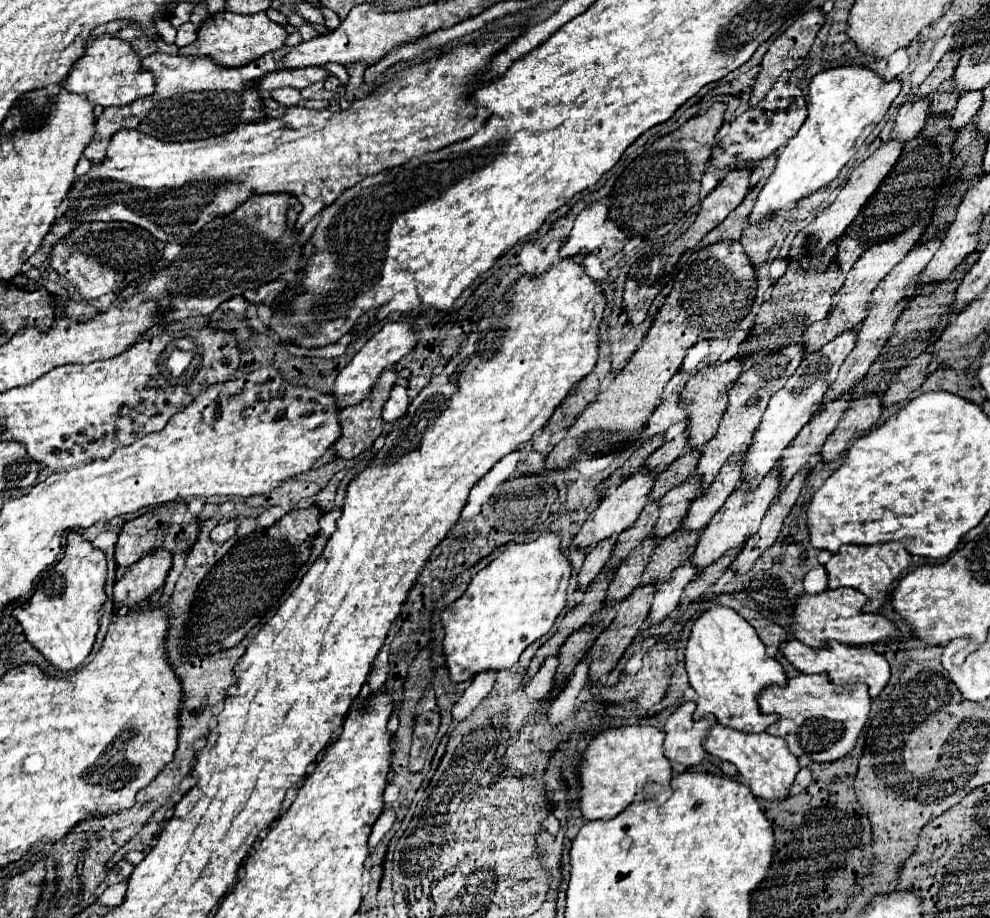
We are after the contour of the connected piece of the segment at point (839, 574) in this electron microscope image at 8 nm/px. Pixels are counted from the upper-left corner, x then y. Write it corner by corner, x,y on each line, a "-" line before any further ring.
890,541
882,545
842,545
840,551
834,553
824,567
828,571
828,589
854,587
862,591
868,597
864,611
874,613
886,601
886,591
890,585
908,569
908,565
910,553
906,553
906,547
902,547
898,541

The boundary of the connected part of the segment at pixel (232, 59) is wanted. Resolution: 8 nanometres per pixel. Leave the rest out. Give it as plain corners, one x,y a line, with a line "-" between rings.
216,13
208,17
198,31
198,39
186,47
180,47
180,55
208,55
218,65
224,67
240,67
246,65
264,53
276,51
284,45
288,37
288,31
284,25
278,25
266,17
266,13
254,13
254,15
236,15
236,13

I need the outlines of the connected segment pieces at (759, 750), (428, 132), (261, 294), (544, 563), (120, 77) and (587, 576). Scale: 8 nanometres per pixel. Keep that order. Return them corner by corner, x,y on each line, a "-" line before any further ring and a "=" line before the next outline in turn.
716,725
706,737
704,745
710,755
734,763
742,777
742,783
748,785
756,797
762,797
766,801
782,801
790,795
790,787
796,777
796,757
788,751
784,739
768,733
740,733
736,729
=
500,29
496,33
492,33
490,37
486,39
480,39
476,45
462,45
462,47
456,47
452,49
450,53
446,53
444,57
438,57
438,59
432,59
432,61
426,61
422,65
414,65
414,67
408,67
404,69
402,73
398,73
390,83
378,87
374,93
366,95
364,99
358,99
354,101
348,109
342,109
342,111
336,111
332,113
330,109
322,109
322,111
314,111
314,109
306,109
302,105
296,105
296,107
288,107
284,117
280,119
274,119
274,117
266,117
264,121
258,121
258,123
242,123
238,125
234,131
230,131
228,135
222,135
222,137
210,137
210,139
202,139
202,141
184,141
184,143
164,143
164,141
158,141
154,137
148,137
140,131
134,131
134,129
122,129
118,131
112,139
110,139
110,145
108,145
108,153
106,153
106,161
102,165
96,165
88,171
88,175
80,177
72,191
70,191
70,209
66,211
66,217
72,219
72,221
78,221
78,223
84,223
84,221
130,221
138,227
144,227
148,229
156,239
164,241
164,243
170,243
170,241
176,241
180,245
184,245
190,237
194,237
204,223
212,221
214,217
222,217
222,215
230,215
240,203
248,201
250,197
254,195
262,195
262,193
292,193
294,197
300,199
300,203
303,205
302,213
299,214
298,219
295,223
297,230
302,229
315,215
326,205
330,205
344,189
356,185
362,177
366,175
374,175
378,171
384,171
384,169
392,169
392,167
398,167
418,155
424,155
428,151
438,151
454,141
462,141
466,137
470,137
478,125
482,121
486,121
488,117
488,109
480,107
480,105
474,105
474,103
468,103
468,93
472,89
466,89
468,83
474,81
474,75
476,71
484,69
484,65
490,63
490,59
500,51
504,49
506,43
510,43
514,37
518,37
520,31
518,29
=
270,281
270,283
266,283
266,285
258,287
258,289
246,291
244,297
246,297
248,301
252,301
252,303
260,303
260,301
262,301
262,303
270,305
286,287
288,287
288,283
284,283
284,281
=
554,533
542,535
530,543
512,545
506,551
502,551
488,567
478,571
472,577
464,595
440,613
440,621
444,629
442,653
450,679
460,683
460,681
468,681
470,677
482,671
502,671
516,665
520,653
530,643
546,635
554,625
558,613
566,607
566,587
570,573
572,573
570,563
560,551
560,537
=
106,35
92,39
92,43
84,47
84,55
70,69
66,81
62,83
62,89
70,93
86,95
86,99
92,105
122,107
140,97
148,97
150,93
154,93
154,77
150,75
150,71
142,69
140,57
132,51
128,41
=
606,539
606,541
600,541
596,547
592,547
588,553
586,553
586,559
584,559
584,565
578,573
578,589
586,589
594,579
596,575
600,573
600,569
604,567
604,563
610,559
610,553
614,549
614,543
616,539

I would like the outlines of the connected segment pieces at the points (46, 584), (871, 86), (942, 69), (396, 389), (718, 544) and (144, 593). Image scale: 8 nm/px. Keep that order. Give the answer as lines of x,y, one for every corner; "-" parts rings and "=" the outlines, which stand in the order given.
68,533
62,559
38,577
32,597
12,609
12,615
22,625
28,643
38,649
54,669
64,673
72,671
88,657
98,631
96,611
106,601
104,581
104,553
92,547
92,543
78,533
=
836,67
818,73
806,95
808,117
796,137
792,137
778,153
776,169
758,193
748,223
760,223
764,217
774,217
778,211
810,197
814,191
836,179
840,169
854,157
858,145
862,145
876,123
882,121
898,93
898,81
884,81
866,67
=
950,51
950,53
946,53
946,55
938,61
938,65
934,67
934,71
932,71
932,73
926,77
926,81
918,87
918,97
920,97
920,99
924,99
924,97
928,97
930,93
934,93
942,81
946,81
946,79
952,77
952,73
954,73
954,69
956,69
956,65
958,65
958,57
960,57
960,53
=
394,385
390,391
390,399
384,405
384,421
392,423
396,419
400,419
402,415
406,415
408,409
408,395
406,395
406,387
402,385
=
778,469
770,471
762,483
756,487
752,501
744,499
744,489
738,487
736,491
730,493
730,497
726,499
726,503
722,505
722,509
712,517
712,521
698,533
698,543
696,543
696,551
692,553
692,557
688,559
688,563
696,569
702,571
704,567
708,567
710,563
714,563
716,559
720,559
722,555
726,555
730,549
736,549
740,545
744,545
744,541
748,541
760,527
762,517
766,515
772,499
778,493
=
154,551
128,567
114,585
114,605
138,609
142,601
150,601
164,587
166,575
172,567
168,551

